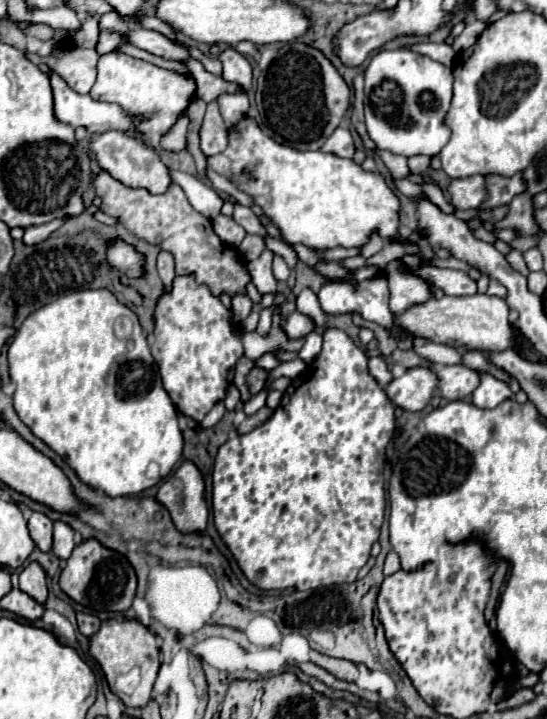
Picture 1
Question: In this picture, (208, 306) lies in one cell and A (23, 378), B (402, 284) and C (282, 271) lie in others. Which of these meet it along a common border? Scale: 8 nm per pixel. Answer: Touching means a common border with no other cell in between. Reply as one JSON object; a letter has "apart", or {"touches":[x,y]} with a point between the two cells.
{"A":{"touches":[160,375]},"B":"apart","C":"apart"}

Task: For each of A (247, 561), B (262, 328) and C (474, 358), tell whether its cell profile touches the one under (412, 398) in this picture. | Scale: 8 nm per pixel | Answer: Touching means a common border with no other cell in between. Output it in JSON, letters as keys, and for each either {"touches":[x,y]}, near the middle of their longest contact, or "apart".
{"A":{"touches":[388,398]},"B":"apart","C":"apart"}

